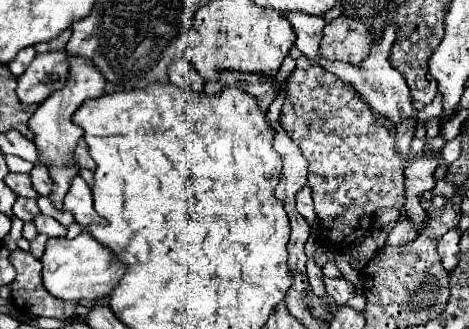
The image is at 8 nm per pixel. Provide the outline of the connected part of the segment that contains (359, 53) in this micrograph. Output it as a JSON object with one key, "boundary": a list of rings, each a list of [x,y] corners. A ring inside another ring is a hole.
{"boundary":[[[337,16],[323,30],[321,56],[359,64],[369,54],[371,44],[369,26],[363,18]]]}

